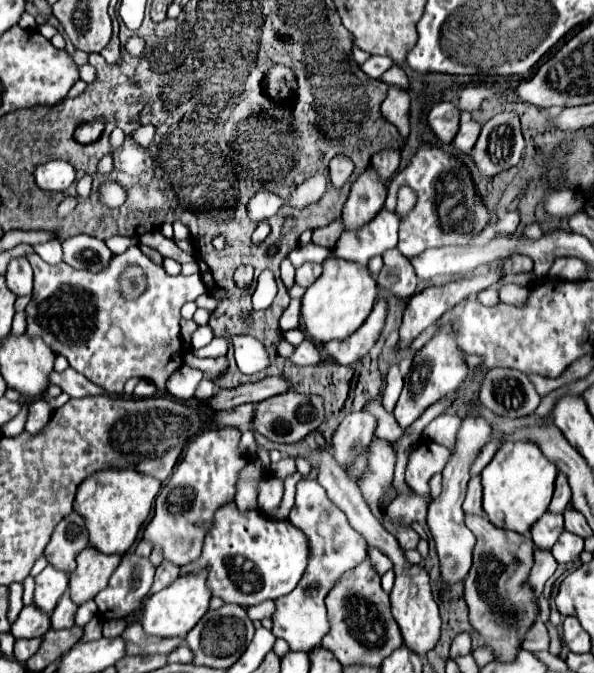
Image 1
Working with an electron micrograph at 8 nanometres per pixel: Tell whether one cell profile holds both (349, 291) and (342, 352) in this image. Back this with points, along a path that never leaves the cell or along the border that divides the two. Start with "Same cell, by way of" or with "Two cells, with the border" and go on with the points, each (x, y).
Two cells, with the border (321, 346), (328, 343), (328, 341), (346, 339), (356, 329), (359, 329), (372, 312), (375, 302), (377, 302), (377, 298), (381, 294)

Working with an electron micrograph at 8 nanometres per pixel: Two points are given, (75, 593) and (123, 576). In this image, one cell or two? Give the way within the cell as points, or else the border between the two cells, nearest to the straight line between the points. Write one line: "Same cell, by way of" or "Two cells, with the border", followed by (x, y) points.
Two cells, with the border (94, 600), (94, 597), (108, 586), (112, 573), (120, 564), (121, 556)

